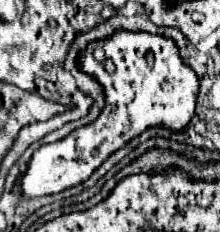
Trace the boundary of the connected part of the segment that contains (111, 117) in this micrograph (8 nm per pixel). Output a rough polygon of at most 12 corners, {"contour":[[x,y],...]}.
{"contour":[[118,30],[82,52],[96,122],[32,154],[24,196],[88,180],[152,126],[182,132],[198,78],[172,40]]}

